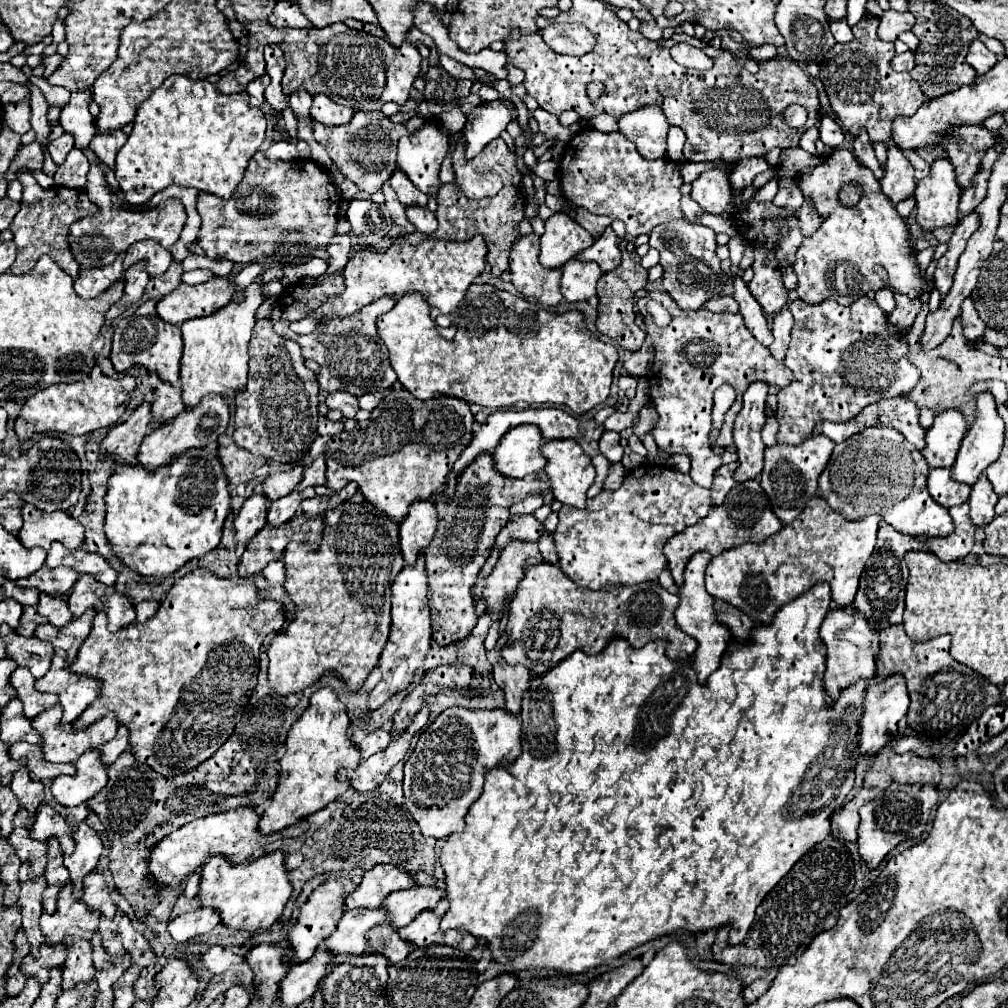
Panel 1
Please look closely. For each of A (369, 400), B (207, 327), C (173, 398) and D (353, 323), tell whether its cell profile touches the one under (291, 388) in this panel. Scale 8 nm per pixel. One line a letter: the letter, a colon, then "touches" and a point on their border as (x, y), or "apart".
A: apart
B: touches (248, 359)
C: apart
D: touches (287, 338)

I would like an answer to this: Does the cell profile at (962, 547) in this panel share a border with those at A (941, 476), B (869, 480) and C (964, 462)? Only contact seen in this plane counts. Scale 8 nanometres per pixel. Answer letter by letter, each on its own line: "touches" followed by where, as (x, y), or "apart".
A: touches (957, 504)
B: touches (943, 535)
C: apart

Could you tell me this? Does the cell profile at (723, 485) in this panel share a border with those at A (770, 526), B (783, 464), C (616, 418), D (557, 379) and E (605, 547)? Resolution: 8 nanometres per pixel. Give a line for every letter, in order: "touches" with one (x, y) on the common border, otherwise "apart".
A: touches (725, 497)
B: apart
C: apart
D: apart
E: touches (710, 498)

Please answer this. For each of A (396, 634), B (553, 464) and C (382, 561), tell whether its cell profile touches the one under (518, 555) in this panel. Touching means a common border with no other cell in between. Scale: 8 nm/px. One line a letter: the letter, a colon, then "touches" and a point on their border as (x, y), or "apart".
A: apart
B: apart
C: apart

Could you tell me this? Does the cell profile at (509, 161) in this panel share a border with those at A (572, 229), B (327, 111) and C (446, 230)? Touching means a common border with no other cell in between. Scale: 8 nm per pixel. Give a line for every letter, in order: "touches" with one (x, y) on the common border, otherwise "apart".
A: apart
B: apart
C: touches (485, 197)

